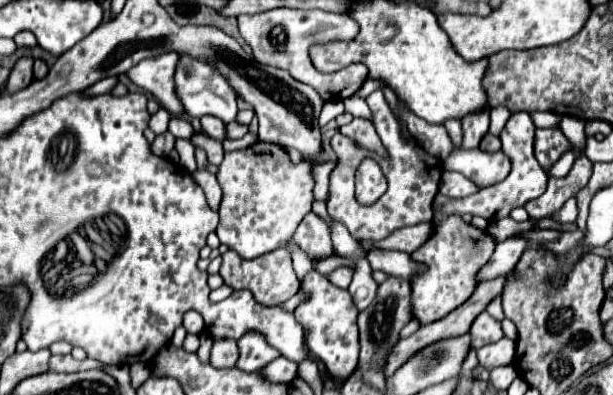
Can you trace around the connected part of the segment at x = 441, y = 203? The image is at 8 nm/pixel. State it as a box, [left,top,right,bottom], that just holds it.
[432,111,548,227]

